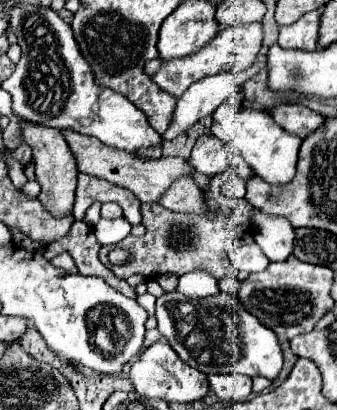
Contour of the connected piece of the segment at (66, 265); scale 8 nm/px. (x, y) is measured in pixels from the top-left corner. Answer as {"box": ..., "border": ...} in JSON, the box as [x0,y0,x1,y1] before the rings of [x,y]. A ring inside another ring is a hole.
{"box":[52,252,78,274],"border":[[[62,252],[62,254],[54,256],[52,264],[54,264],[54,266],[58,266],[58,268],[62,268],[62,270],[66,270],[66,272],[70,272],[70,274],[78,272],[78,270],[76,270],[76,266],[74,266],[74,260],[72,260],[72,256],[70,256],[68,252]]]}

